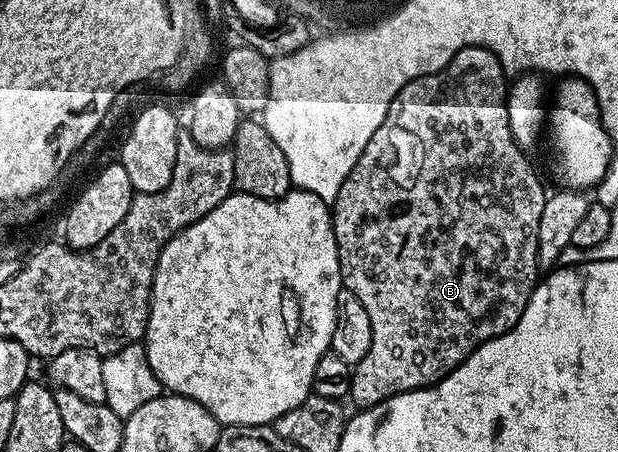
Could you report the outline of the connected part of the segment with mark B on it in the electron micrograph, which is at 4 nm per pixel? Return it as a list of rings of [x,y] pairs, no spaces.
[[[463,48],[462,50],[458,50],[456,57],[452,59],[445,68],[437,72],[431,72],[425,76],[414,78],[409,84],[402,86],[402,90],[398,90],[394,102],[390,102],[390,110],[386,110],[384,124],[378,126],[378,130],[374,130],[374,138],[370,138],[370,142],[366,142],[366,150],[362,150],[362,154],[358,158],[354,170],[350,170],[350,174],[342,182],[342,190],[338,190],[335,200],[331,201],[330,204],[332,229],[334,230],[334,238],[336,239],[338,262],[340,263],[340,279],[343,287],[348,288],[350,294],[354,294],[354,298],[358,298],[358,302],[362,302],[362,307],[365,308],[366,314],[370,314],[372,345],[370,346],[370,350],[366,350],[366,358],[362,358],[362,362],[358,362],[354,365],[352,370],[350,400],[353,400],[353,402],[357,404],[355,406],[357,409],[363,410],[370,406],[374,406],[378,402],[382,402],[394,394],[402,394],[403,392],[414,390],[415,388],[428,388],[431,384],[437,384],[442,378],[446,378],[450,375],[459,364],[462,364],[464,359],[466,359],[477,346],[484,344],[488,340],[494,339],[495,336],[506,334],[510,328],[520,321],[528,305],[528,299],[532,296],[532,290],[538,283],[538,267],[536,262],[538,258],[538,222],[541,221],[542,208],[546,197],[544,184],[540,181],[540,176],[536,173],[535,166],[528,161],[528,156],[529,153],[517,144],[514,134],[510,130],[506,73],[502,65],[500,65],[499,58],[490,50],[486,50],[485,48]]]

